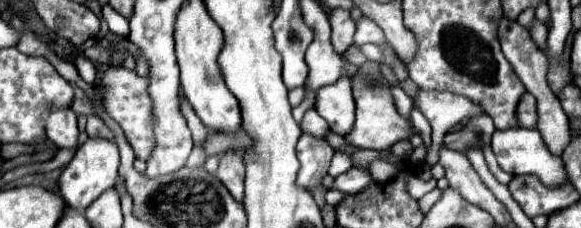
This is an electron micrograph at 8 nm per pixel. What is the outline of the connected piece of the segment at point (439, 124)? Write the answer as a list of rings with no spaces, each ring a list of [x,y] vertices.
[[[419,90],[415,98],[415,106],[425,114],[433,128],[433,146],[427,154],[427,164],[433,166],[437,162],[439,144],[449,128],[463,122],[465,118],[475,118],[483,114],[483,108],[477,102],[471,102],[465,96],[457,96],[451,92],[423,92]]]

